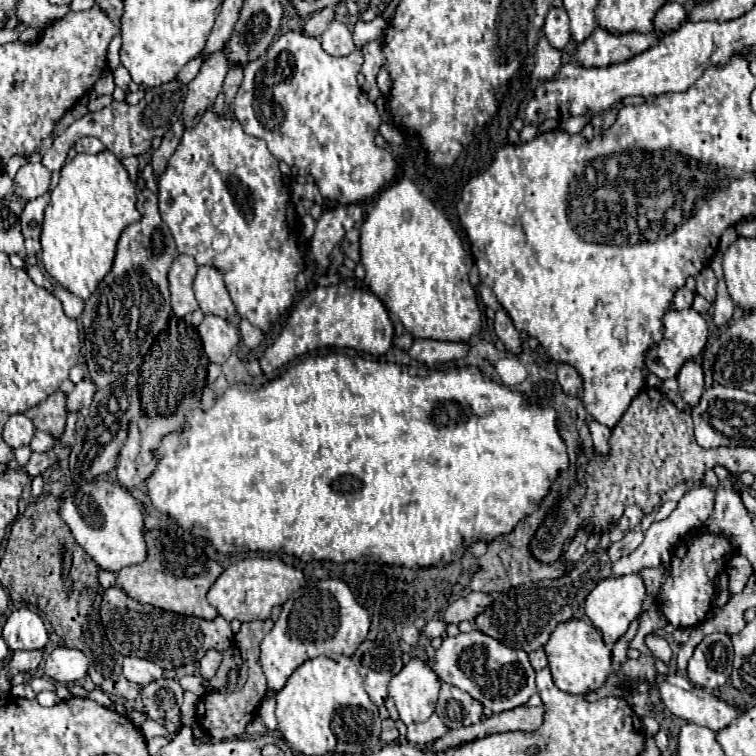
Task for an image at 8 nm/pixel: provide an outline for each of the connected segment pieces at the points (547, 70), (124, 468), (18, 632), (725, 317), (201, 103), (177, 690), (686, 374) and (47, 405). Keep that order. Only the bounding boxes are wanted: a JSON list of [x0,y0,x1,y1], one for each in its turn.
[[533,36,561,80],[117,424,141,490],[3,608,49,650],[713,282,735,326],[183,50,229,130],[141,680,183,720],[677,360,703,406],[25,392,67,438]]

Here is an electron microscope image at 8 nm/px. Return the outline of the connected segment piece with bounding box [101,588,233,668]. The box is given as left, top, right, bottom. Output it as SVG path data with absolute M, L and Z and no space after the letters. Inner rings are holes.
M107 588L103 592L101 620L105 634L117 652L121 652L123 656L135 654L137 658L151 660L161 668L195 664L203 658L207 650L215 648L217 652L223 652L233 644L231 626L223 616L217 616L211 622L195 616L181 616L149 604L141 604L119 588Z

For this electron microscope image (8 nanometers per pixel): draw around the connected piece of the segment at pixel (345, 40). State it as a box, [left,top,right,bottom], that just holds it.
[321,20,355,56]

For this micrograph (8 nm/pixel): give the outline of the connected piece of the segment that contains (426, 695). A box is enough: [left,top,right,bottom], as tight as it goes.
[387,656,439,724]

